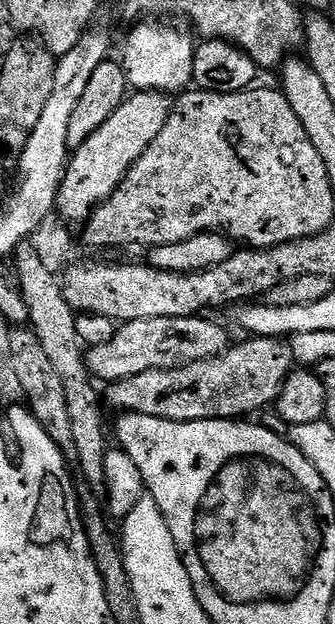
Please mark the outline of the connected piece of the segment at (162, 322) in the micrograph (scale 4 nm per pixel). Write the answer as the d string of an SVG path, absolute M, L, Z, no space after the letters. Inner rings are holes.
M148 317L140 321L128 321L115 330L112 341L104 341L86 351L86 367L95 380L103 379L103 384L118 383L128 377L136 377L136 373L149 371L167 371L173 367L183 367L196 361L211 359L223 355L231 346L232 338L218 323L207 317Z

